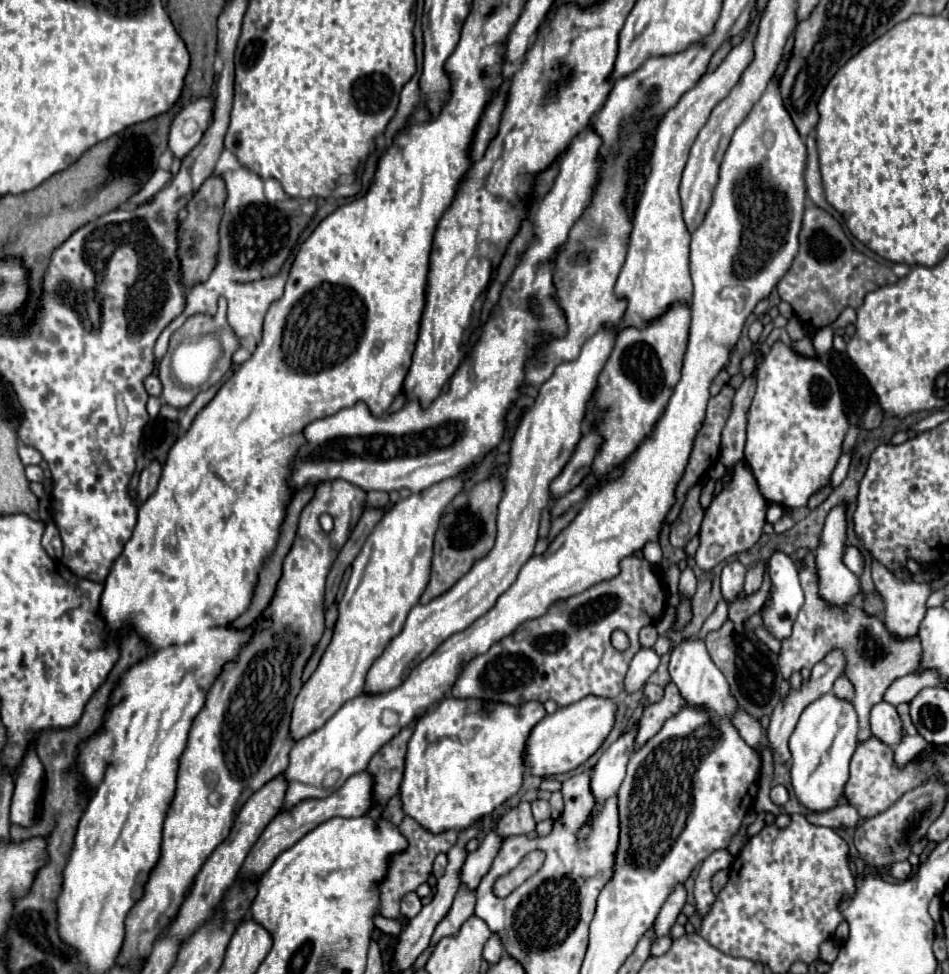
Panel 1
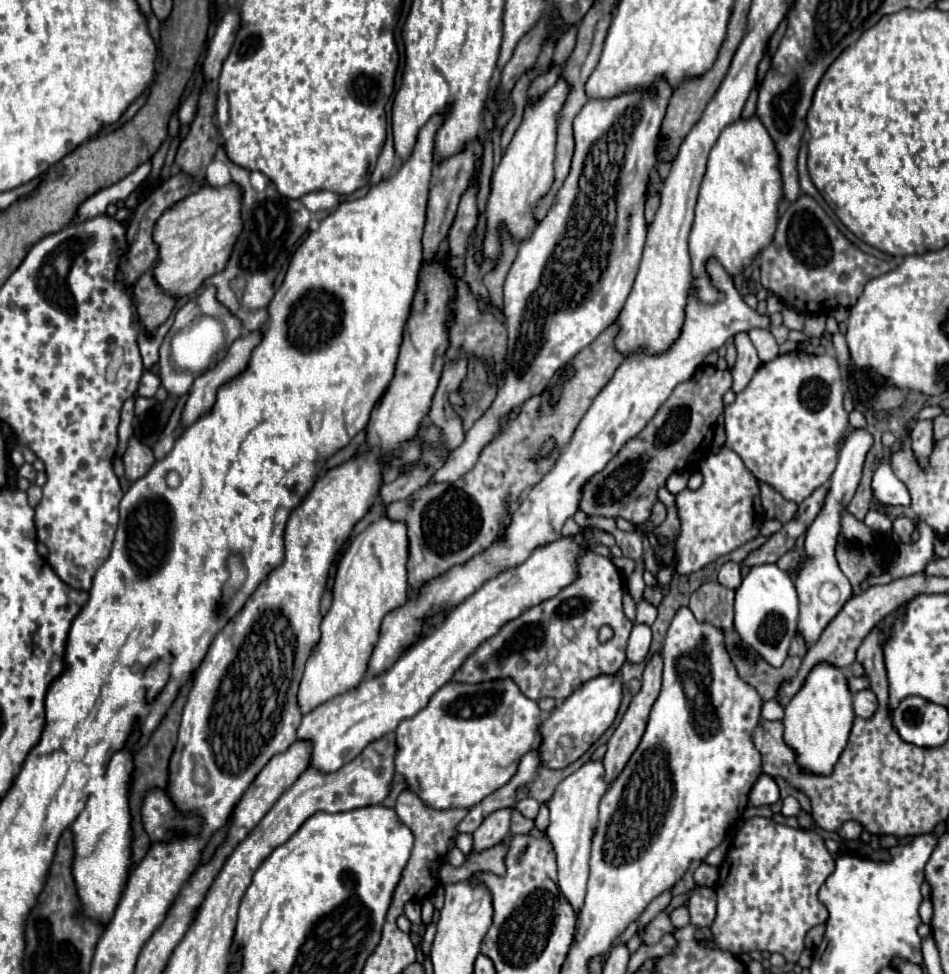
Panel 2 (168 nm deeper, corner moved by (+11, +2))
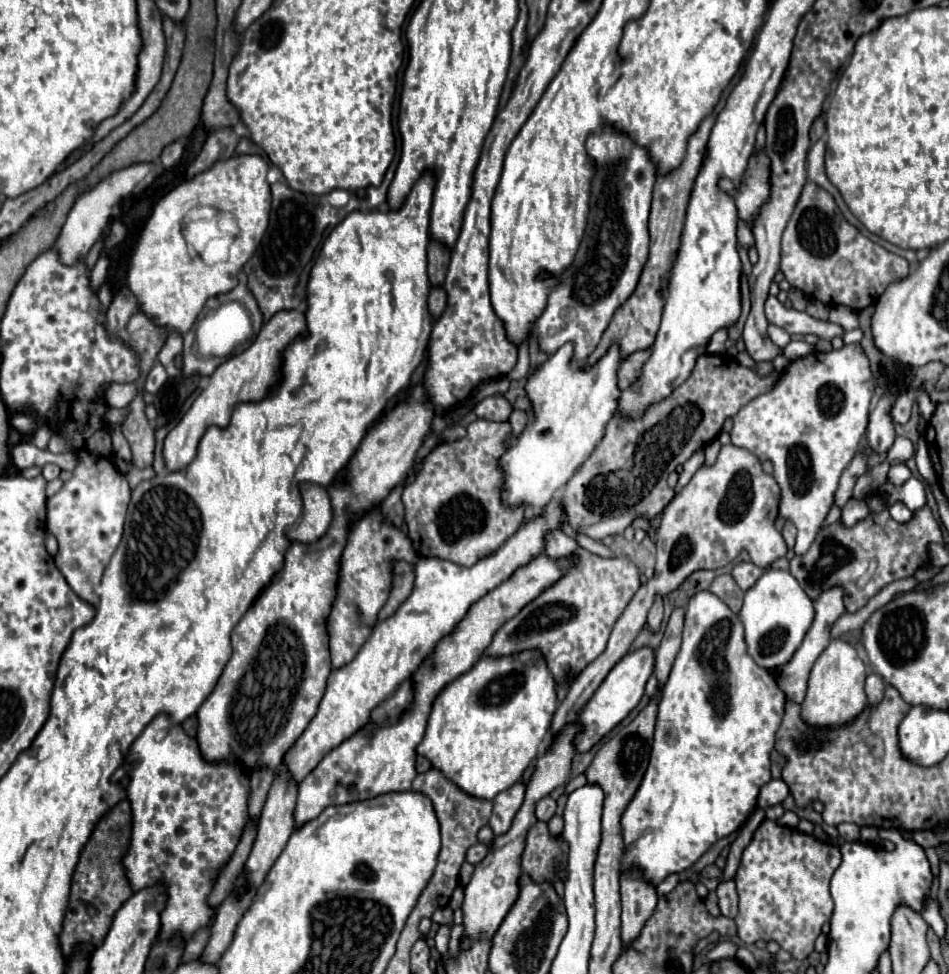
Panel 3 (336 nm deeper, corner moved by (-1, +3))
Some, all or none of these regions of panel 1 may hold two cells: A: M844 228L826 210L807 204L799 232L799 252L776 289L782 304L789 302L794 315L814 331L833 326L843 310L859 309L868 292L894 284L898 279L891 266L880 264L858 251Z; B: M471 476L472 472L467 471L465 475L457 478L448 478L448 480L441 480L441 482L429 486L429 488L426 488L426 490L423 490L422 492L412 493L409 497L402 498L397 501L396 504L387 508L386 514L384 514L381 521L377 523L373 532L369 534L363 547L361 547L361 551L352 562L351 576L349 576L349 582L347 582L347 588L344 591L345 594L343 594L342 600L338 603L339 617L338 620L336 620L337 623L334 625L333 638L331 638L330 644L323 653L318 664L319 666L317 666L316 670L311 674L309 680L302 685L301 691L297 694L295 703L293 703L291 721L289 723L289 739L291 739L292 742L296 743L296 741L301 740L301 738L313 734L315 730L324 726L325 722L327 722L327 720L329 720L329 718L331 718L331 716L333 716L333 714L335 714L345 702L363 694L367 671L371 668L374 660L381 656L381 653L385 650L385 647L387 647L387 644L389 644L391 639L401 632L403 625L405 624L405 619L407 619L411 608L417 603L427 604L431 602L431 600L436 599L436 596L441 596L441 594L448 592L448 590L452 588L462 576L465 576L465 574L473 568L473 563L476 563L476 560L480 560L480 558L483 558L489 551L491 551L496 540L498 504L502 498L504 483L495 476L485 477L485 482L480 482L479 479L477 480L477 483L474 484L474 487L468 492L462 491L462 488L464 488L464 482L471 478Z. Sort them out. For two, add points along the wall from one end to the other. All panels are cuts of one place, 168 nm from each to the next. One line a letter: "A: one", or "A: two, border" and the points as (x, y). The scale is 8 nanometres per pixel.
A: one
B: two, border (461, 491), (448, 502), (439, 515), (433, 536), (429, 578), (420, 595), (420, 602)

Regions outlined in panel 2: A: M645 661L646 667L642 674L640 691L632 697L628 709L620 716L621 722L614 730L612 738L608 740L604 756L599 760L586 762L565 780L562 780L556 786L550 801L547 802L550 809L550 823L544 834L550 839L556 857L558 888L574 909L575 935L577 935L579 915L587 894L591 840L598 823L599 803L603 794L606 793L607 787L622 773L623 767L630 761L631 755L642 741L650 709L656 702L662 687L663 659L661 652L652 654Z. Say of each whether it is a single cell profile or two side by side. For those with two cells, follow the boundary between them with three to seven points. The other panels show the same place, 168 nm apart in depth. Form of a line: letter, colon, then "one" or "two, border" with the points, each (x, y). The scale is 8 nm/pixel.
A: two, border (601, 759), (603, 778), (607, 786)

